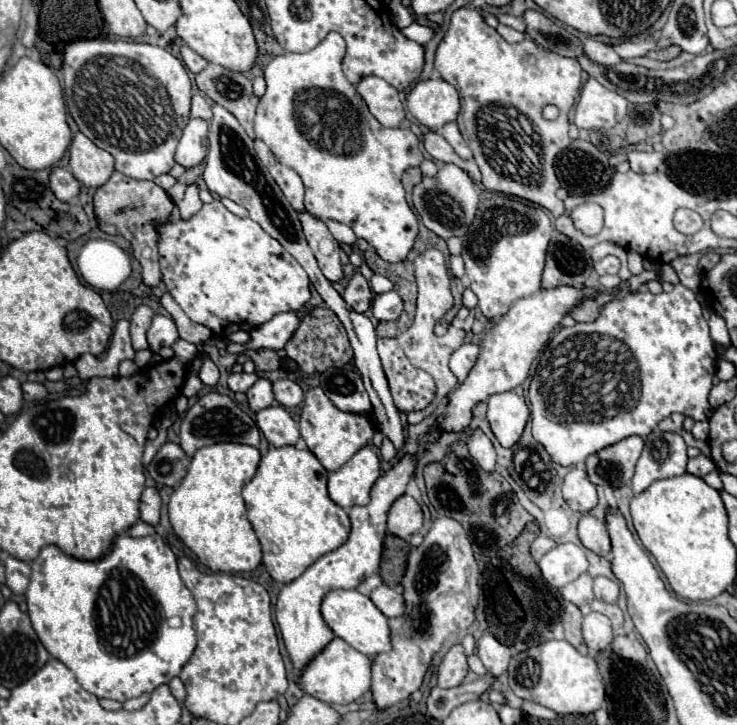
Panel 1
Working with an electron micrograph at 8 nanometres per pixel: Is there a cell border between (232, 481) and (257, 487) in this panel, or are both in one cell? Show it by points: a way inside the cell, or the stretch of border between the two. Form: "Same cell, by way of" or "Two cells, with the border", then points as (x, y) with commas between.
Two cells, with the border (261, 567), (262, 547), (259, 543), (259, 538), (255, 535), (253, 526), (249, 523), (246, 505), (242, 498), (242, 488), (255, 475), (262, 452)

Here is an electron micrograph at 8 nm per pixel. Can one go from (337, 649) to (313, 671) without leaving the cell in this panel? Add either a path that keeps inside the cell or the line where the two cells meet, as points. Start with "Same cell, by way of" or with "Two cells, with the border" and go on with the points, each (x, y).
Same cell, by way of (337, 666)

